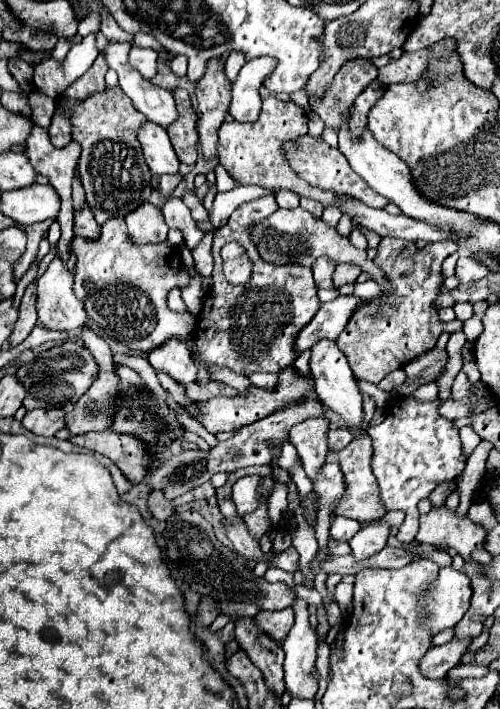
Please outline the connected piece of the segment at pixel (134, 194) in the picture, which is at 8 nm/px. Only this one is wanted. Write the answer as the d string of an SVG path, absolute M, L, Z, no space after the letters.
M121 87L107 89L103 95L91 95L91 99L81 103L61 101L61 105L73 105L73 139L83 147L77 171L97 223L103 225L111 217L125 217L143 205L151 195L147 189L149 173L143 169L143 151L137 141L137 131L147 121L145 115L133 107Z

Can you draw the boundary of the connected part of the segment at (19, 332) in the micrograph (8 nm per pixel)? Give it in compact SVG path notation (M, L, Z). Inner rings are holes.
M31 283L27 285L27 289L25 289L25 295L23 295L23 301L21 301L21 307L19 307L19 319L17 319L15 329L13 329L13 333L11 333L9 347L19 345L19 343L33 331L33 327L35 327L35 323L37 323L35 301L37 301L37 287L36 284Z

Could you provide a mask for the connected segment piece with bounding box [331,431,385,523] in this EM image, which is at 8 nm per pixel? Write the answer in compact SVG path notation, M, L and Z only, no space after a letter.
M363 431L363 435L359 435L347 447L343 447L341 451L331 451L331 453L337 457L337 463L343 471L343 481L347 487L347 491L343 493L343 499L333 509L333 515L345 515L359 523L375 521L375 519L383 517L385 507L381 505L381 499L379 499L379 483L371 471L371 437L369 437L369 433Z

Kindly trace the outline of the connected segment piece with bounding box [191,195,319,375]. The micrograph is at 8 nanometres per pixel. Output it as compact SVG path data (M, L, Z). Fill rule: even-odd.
M265 195L255 201L243 203L233 211L229 223L221 227L213 239L213 257L215 257L213 287L211 293L207 293L205 297L205 305L199 315L199 325L191 345L191 355L197 357L203 369L225 367L239 375L251 375L251 373L279 373L287 367L293 367L297 359L295 337L313 319L315 311L319 311L313 271L309 267L299 265L275 267L271 263L263 263L263 259L259 259L259 253L255 251L255 245L251 245L247 225L265 219L273 211L277 211L273 195ZM229 241L237 241L239 245L243 245L251 261L251 279L245 285L231 285L223 275L221 269L223 261L219 251Z

